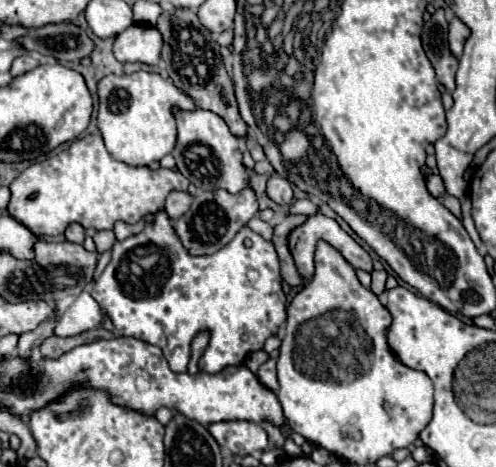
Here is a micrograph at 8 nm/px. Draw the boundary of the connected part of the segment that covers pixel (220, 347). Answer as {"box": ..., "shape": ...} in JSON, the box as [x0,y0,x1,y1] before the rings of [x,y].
{"box":[92,211,286,373],"shape":[[[164,211],[156,213],[156,221],[142,233],[132,235],[112,247],[112,259],[94,281],[92,297],[108,313],[118,335],[128,335],[150,345],[158,345],[174,373],[184,373],[190,361],[190,343],[202,329],[210,329],[212,345],[206,347],[198,365],[206,373],[218,373],[228,365],[242,365],[248,353],[260,351],[264,341],[278,333],[286,321],[286,295],[280,285],[280,265],[272,241],[262,239],[258,233],[242,227],[238,235],[218,253],[208,257],[192,257],[180,245],[170,219]]]}

